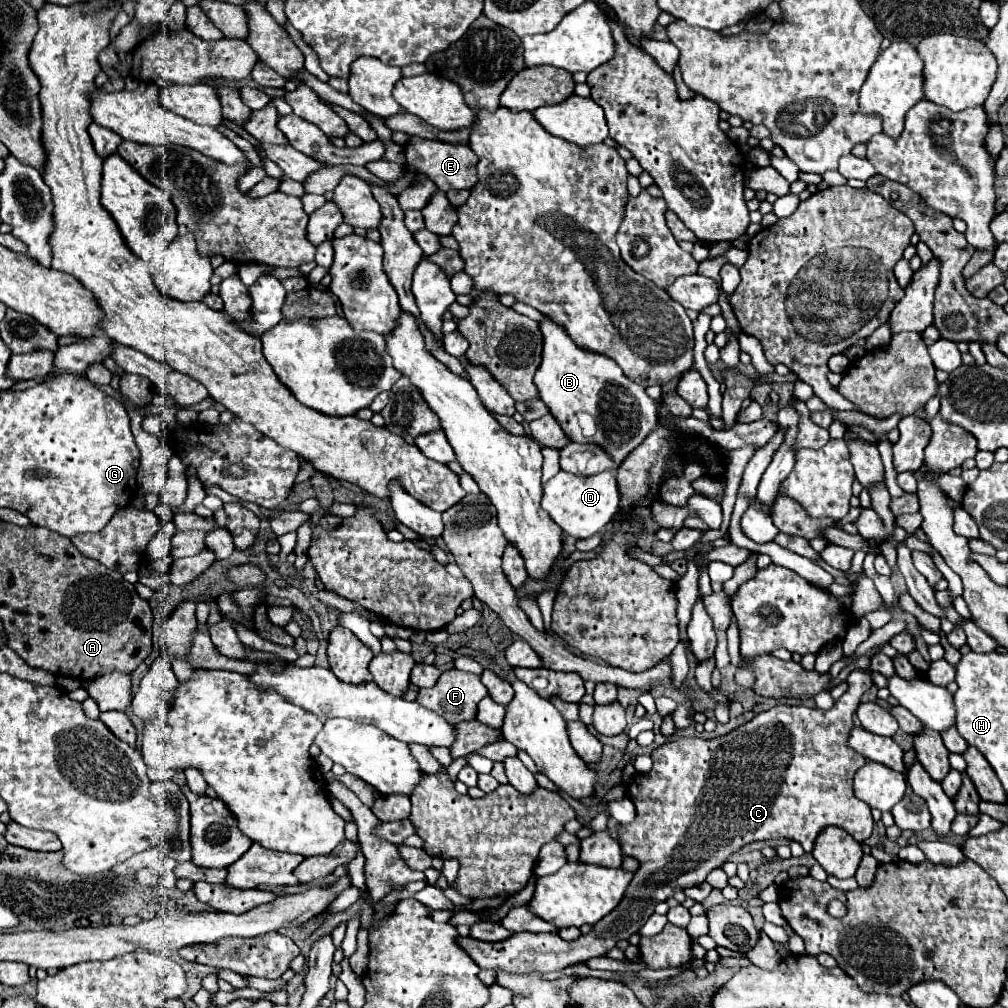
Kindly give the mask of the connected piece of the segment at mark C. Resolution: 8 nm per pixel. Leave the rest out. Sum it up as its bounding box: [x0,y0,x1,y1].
[458,670,874,974]

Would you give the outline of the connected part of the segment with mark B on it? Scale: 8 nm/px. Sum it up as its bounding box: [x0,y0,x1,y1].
[534,318,658,464]

